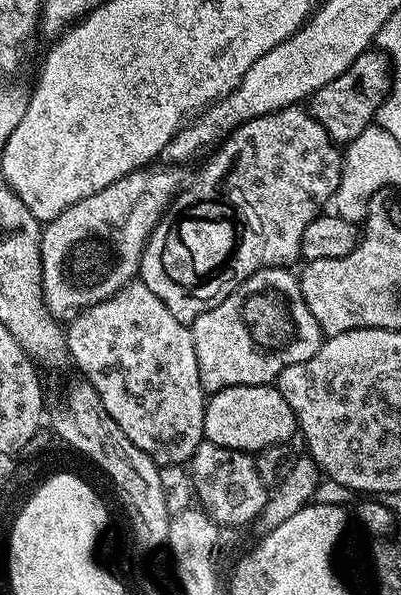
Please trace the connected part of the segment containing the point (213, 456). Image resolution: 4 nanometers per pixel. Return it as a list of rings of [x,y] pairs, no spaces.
[[[201,440],[193,457],[188,460],[187,468],[193,478],[193,492],[200,508],[216,525],[226,530],[256,522],[270,499],[270,490],[263,479],[259,479],[259,471],[255,471],[255,456],[252,453]]]

